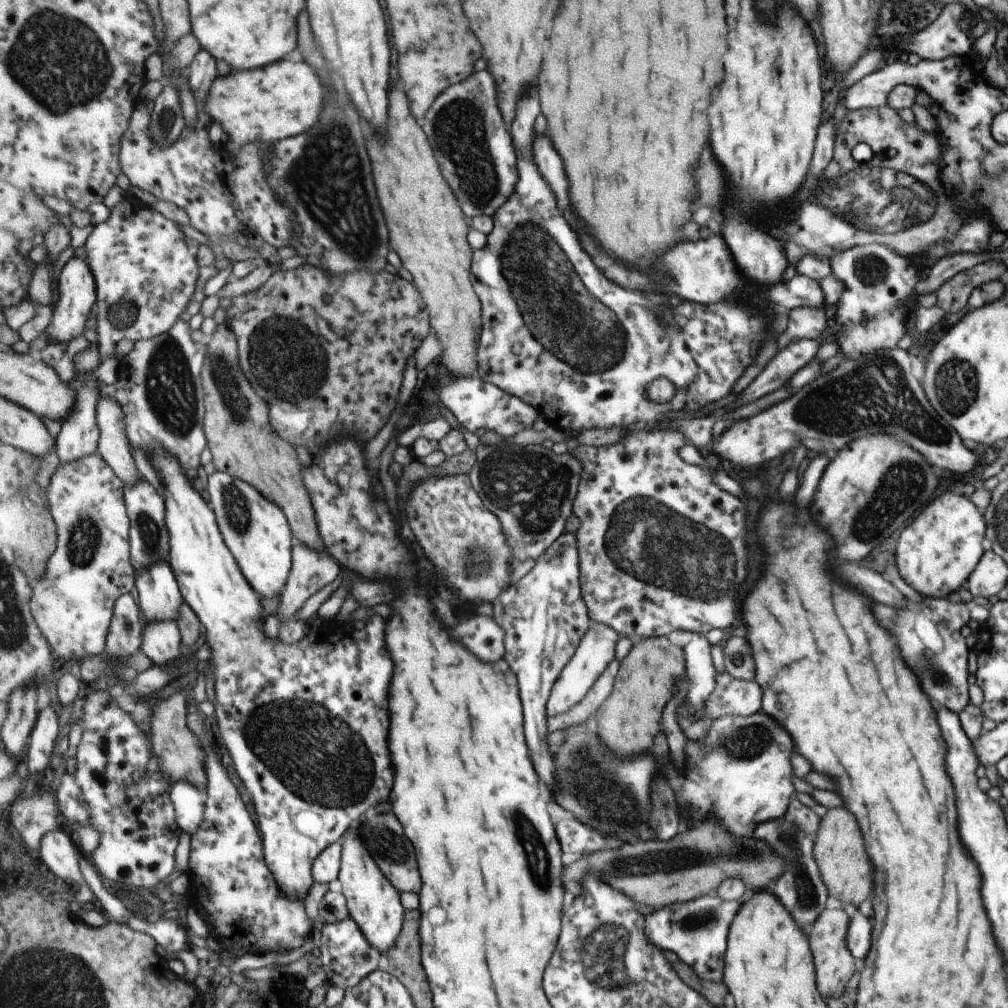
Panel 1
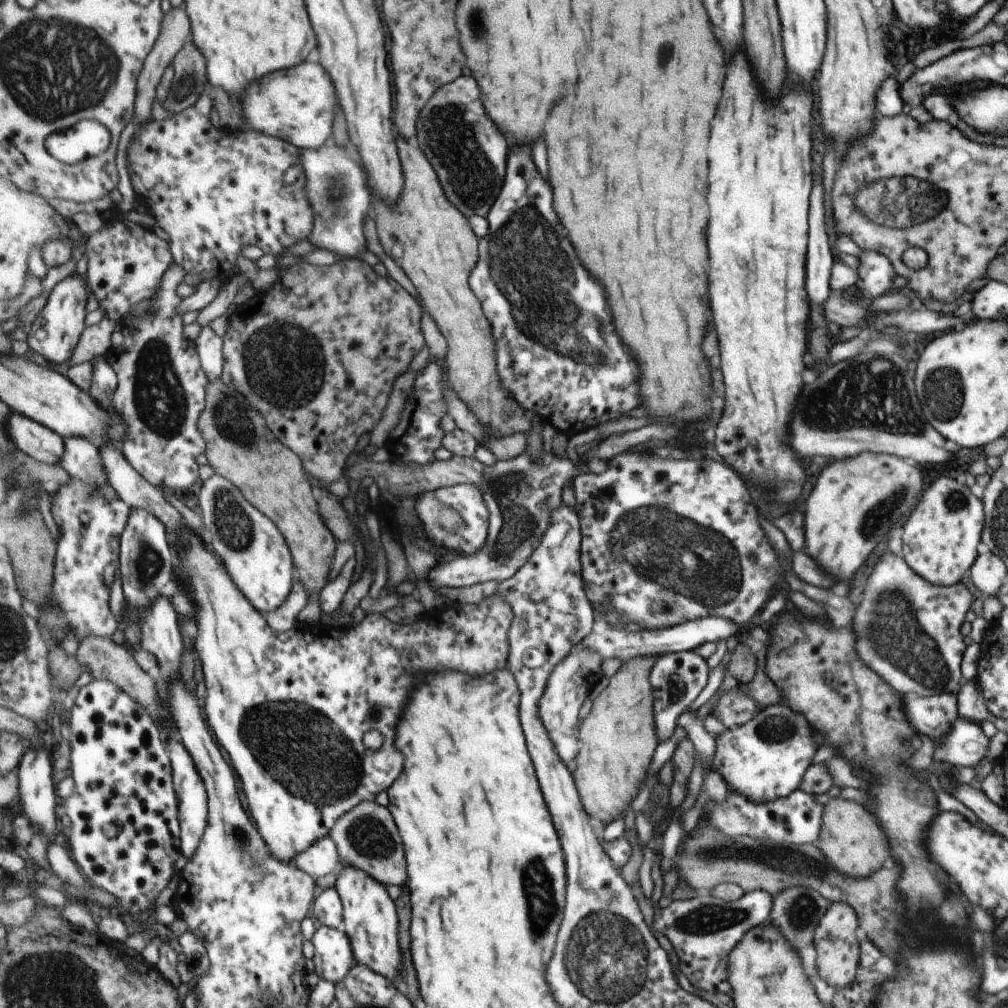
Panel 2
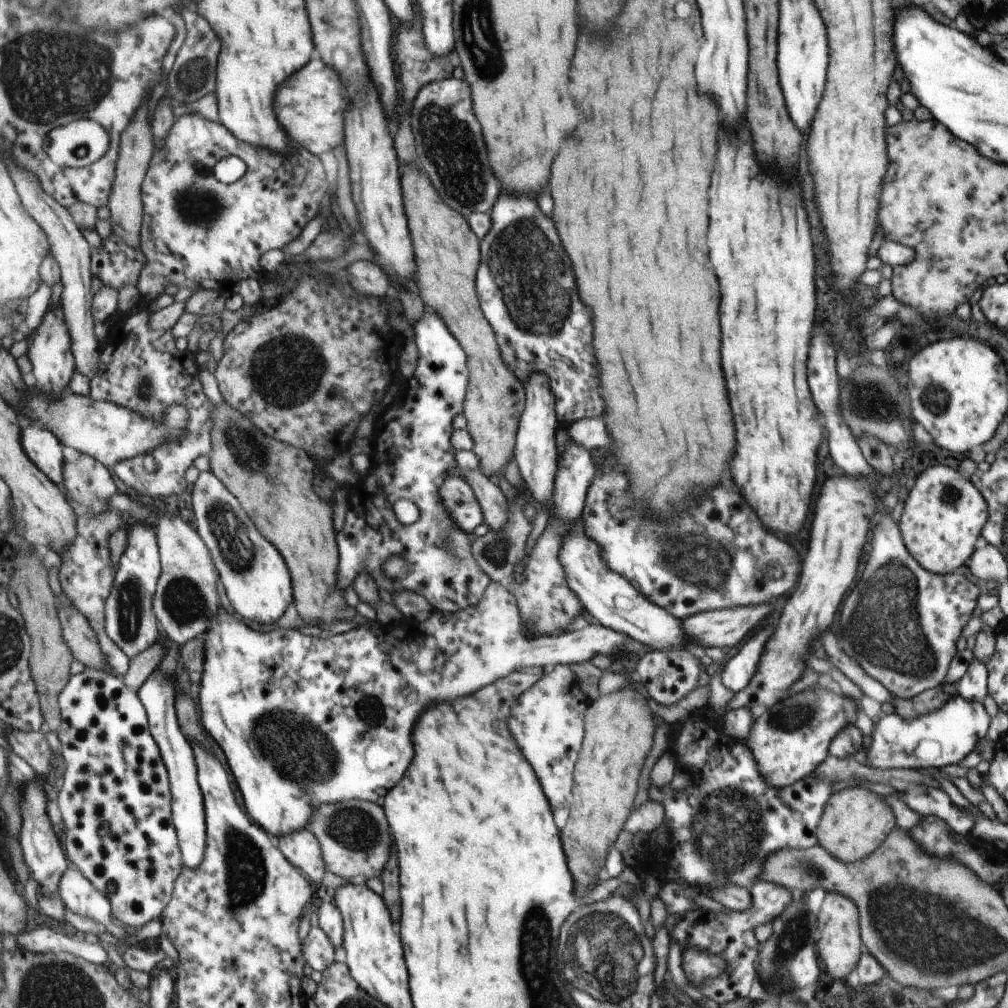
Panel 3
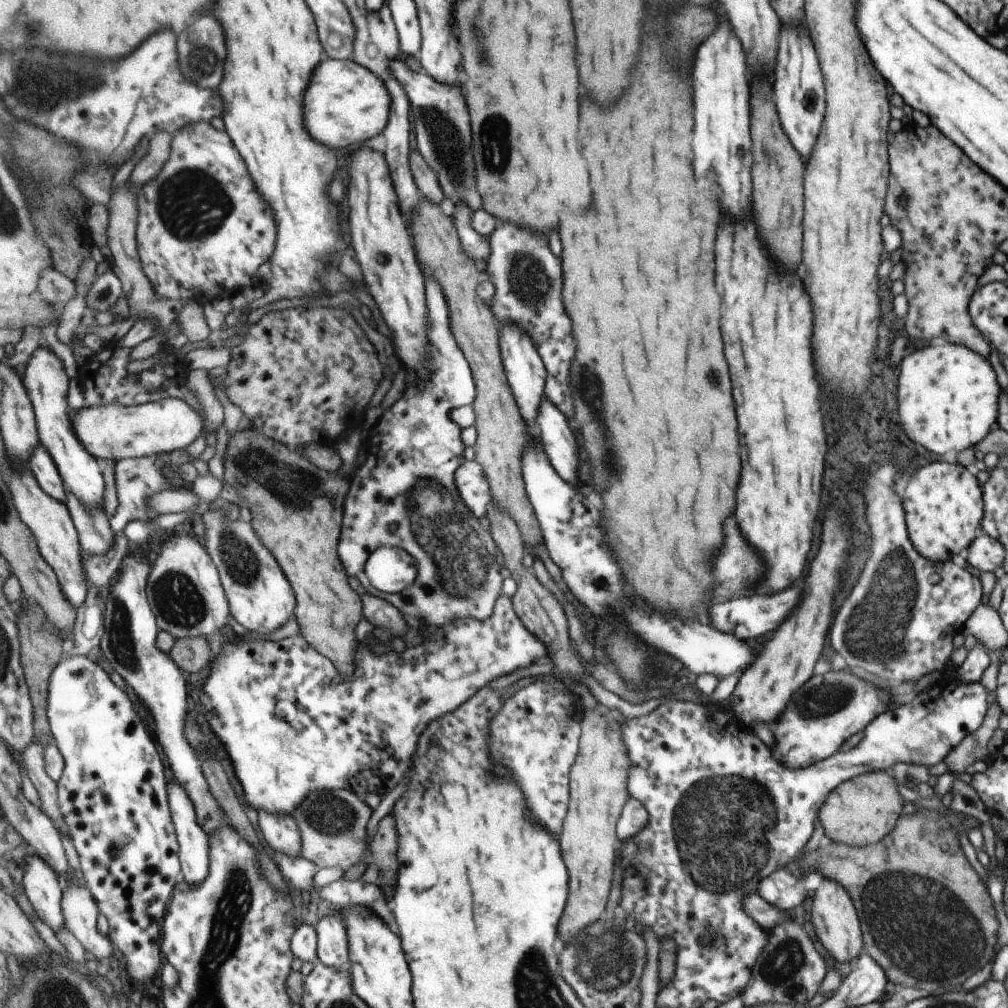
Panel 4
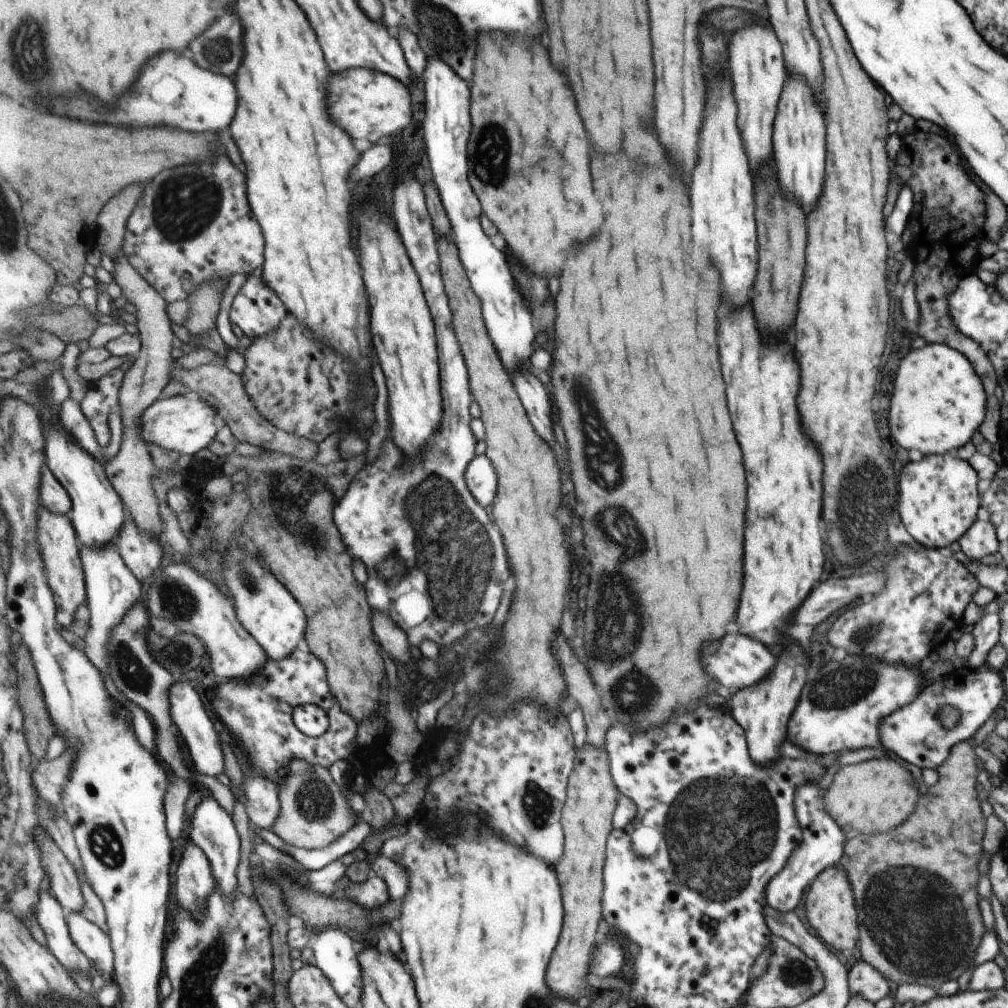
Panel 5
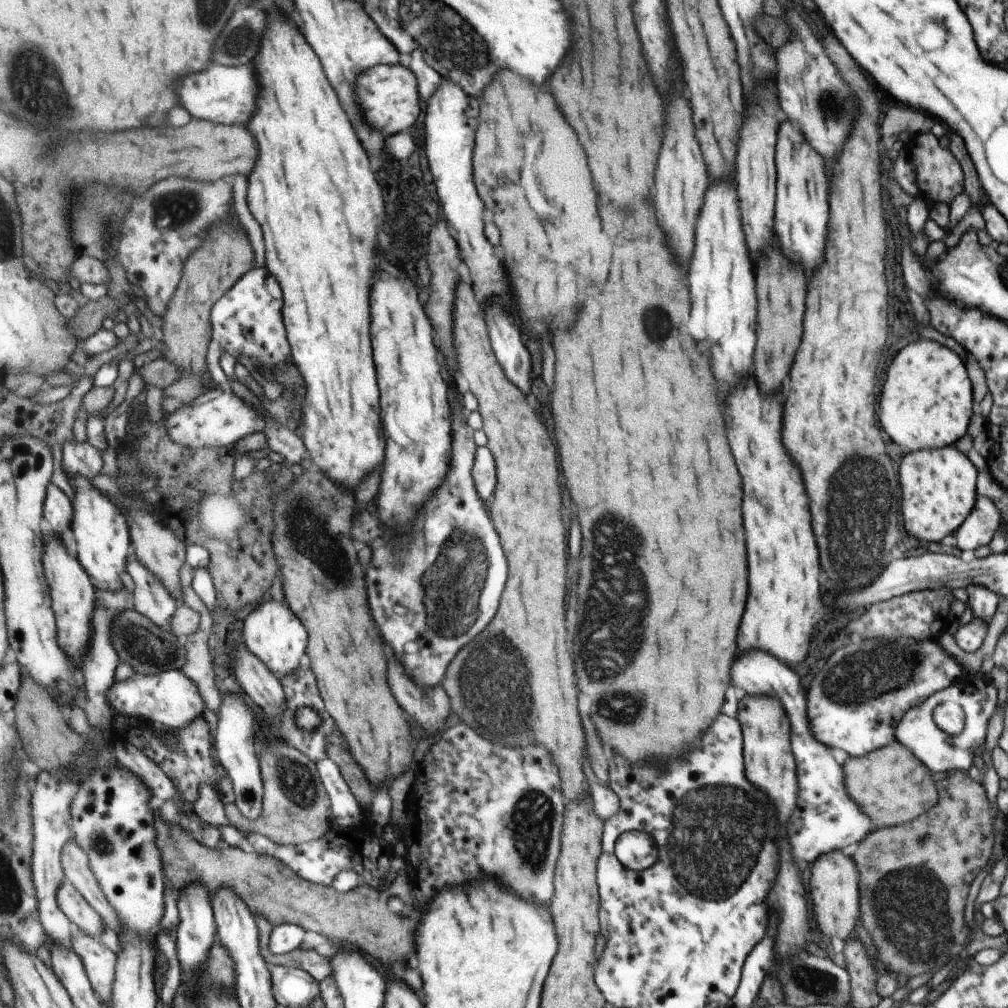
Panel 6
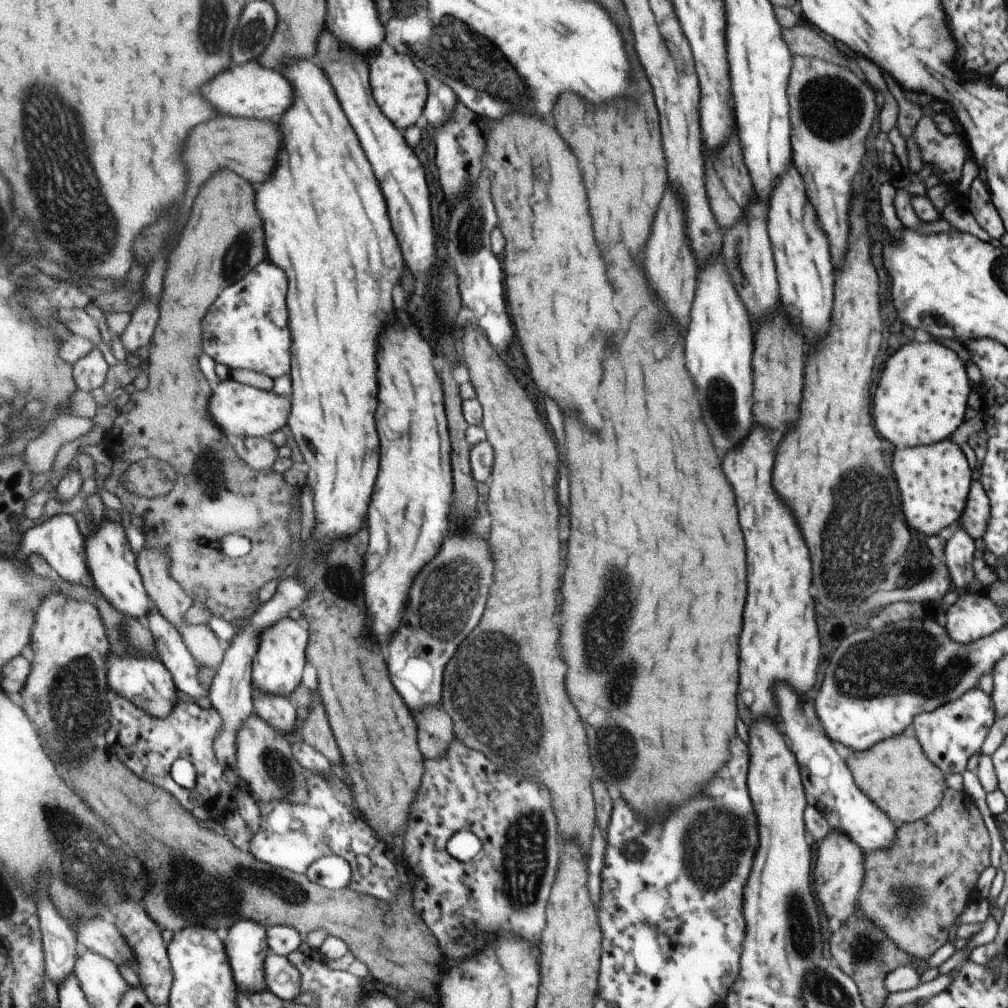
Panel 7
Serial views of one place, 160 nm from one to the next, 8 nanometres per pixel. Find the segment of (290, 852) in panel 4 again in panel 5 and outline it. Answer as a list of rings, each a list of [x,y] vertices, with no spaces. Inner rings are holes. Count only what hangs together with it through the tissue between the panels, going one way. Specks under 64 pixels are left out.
[[[249,766],[245,779],[246,808],[250,822],[259,829],[273,829],[282,812],[282,802],[278,793],[279,784],[261,776]]]

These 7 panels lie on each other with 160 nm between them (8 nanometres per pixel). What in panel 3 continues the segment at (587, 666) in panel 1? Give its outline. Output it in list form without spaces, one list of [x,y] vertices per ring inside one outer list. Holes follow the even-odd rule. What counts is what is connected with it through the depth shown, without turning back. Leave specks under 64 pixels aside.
[[[570,664],[549,669],[514,702],[508,722],[511,732],[534,766],[552,808],[569,808],[574,799],[574,770],[586,736],[585,718],[591,700],[579,688]]]

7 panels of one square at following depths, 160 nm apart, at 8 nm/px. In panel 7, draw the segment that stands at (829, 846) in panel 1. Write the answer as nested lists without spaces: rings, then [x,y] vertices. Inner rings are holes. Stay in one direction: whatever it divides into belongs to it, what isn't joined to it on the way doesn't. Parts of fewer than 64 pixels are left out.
[[[912,732],[883,739],[866,751],[852,751],[846,758],[854,783],[895,825],[929,815],[942,802],[946,782],[942,771],[926,756]]]

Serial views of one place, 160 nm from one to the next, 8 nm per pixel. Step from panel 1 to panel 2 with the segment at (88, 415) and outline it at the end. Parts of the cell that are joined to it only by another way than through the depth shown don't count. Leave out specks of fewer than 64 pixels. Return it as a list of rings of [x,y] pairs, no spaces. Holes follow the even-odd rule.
[[[85,437],[64,438],[65,450],[59,464],[72,476],[103,488],[108,476],[102,461],[100,448]]]

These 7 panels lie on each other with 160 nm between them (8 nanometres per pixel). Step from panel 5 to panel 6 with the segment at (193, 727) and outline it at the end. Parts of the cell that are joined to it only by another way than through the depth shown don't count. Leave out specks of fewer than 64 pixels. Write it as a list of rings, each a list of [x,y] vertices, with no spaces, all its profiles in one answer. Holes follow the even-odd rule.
[[[181,669],[156,675],[137,674],[128,681],[116,680],[110,691],[110,701],[117,714],[120,713],[129,719],[140,715],[151,720],[153,724],[173,729],[192,725],[203,716],[205,706],[207,707],[197,683]],[[211,783],[201,785],[200,797],[194,802],[193,808],[201,822],[211,825],[232,826],[231,819],[226,811],[226,805],[223,804],[218,791],[213,788]]]

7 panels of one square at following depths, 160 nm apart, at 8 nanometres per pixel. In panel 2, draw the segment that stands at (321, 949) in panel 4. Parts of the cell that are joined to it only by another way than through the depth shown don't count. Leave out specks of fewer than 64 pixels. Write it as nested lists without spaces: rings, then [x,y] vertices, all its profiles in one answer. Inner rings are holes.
[[[333,887],[321,891],[315,904],[312,904],[312,914],[318,925],[343,928],[345,908],[337,888]]]

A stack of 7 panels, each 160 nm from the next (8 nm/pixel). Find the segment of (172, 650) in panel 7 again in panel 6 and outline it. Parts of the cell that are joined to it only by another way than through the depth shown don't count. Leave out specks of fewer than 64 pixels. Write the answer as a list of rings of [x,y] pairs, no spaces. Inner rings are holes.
[[[133,553],[127,570],[134,587],[132,606],[147,615],[155,624],[170,628],[177,604],[164,582]]]

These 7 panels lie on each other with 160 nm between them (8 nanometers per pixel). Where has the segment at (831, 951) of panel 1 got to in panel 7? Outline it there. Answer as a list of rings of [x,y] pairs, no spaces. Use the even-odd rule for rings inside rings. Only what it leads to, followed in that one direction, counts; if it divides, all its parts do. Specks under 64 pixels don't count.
[[[829,831],[821,842],[818,842],[815,858],[815,896],[818,896],[821,910],[825,912],[827,918],[833,916],[839,922],[845,923],[855,910],[855,898],[857,892],[861,892],[861,878],[865,878],[864,864],[861,864],[861,850],[843,832]]]

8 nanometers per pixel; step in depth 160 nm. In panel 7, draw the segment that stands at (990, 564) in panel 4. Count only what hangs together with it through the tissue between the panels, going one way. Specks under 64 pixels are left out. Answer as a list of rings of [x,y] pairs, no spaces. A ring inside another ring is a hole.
[[[975,481],[970,484],[968,502],[959,519],[959,526],[973,540],[982,538],[987,528],[987,521],[990,517],[990,506],[987,495],[982,489],[981,483]]]

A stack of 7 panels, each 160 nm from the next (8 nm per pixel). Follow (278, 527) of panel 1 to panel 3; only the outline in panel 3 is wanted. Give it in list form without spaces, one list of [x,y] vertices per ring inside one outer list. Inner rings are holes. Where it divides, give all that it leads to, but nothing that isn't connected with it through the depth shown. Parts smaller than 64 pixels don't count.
[[[211,470],[201,472],[192,500],[197,531],[211,551],[235,614],[243,620],[276,624],[295,602],[293,576],[282,552],[261,534],[238,496]]]

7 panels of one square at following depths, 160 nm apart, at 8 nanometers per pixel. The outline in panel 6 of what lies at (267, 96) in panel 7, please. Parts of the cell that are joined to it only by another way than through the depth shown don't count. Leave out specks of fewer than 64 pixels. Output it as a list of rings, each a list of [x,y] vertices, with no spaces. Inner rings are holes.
[[[211,62],[209,70],[203,70],[179,80],[177,94],[181,98],[181,104],[195,118],[203,118],[215,123],[221,122],[222,125],[247,124],[255,112],[257,80],[255,80],[253,68],[249,66],[229,68],[229,66],[219,66]]]

